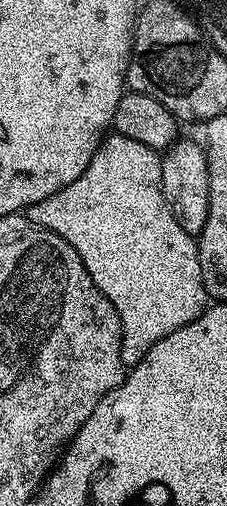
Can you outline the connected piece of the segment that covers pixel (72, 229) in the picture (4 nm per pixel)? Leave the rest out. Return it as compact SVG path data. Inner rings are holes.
M107 135L104 136L103 142L99 145L99 150L93 155L89 167L85 167L85 171L81 176L73 179L73 183L69 183L61 191L57 191L37 203L28 205L25 210L27 220L34 221L35 224L43 226L44 229L61 235L61 239L65 239L65 243L69 243L75 248L77 255L81 259L81 263L85 263L85 271L89 271L89 275L93 279L95 286L102 291L105 299L109 299L109 303L113 303L113 307L119 316L121 331L123 332L123 338L121 339L121 359L124 366L127 367L141 363L141 359L145 359L149 347L153 347L153 343L165 339L165 335L173 335L173 331L177 331L181 327L193 323L193 319L197 319L203 314L204 308L209 301L207 292L203 286L203 280L201 279L201 263L199 262L196 242L191 240L190 236L180 228L177 219L171 214L167 206L167 200L163 194L163 184L161 183L162 166L163 162L160 154L154 149L145 147L145 143L137 143L137 139L129 139L128 137Z

